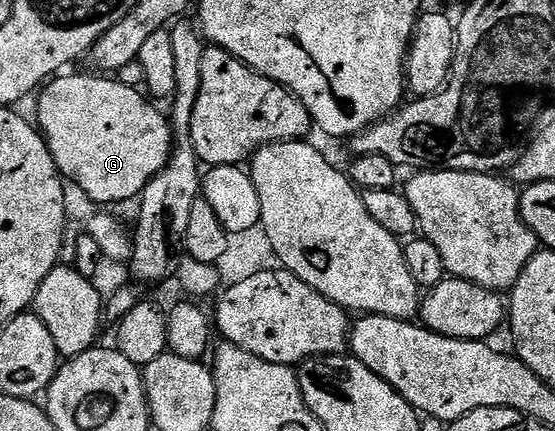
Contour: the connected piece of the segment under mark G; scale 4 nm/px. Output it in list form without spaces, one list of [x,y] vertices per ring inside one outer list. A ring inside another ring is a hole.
[[[67,75],[56,76],[38,94],[40,97],[37,128],[43,134],[43,140],[53,155],[55,166],[70,184],[72,181],[89,200],[96,201],[99,205],[111,205],[114,201],[134,202],[151,182],[151,178],[163,170],[171,157],[173,134],[168,118],[164,114],[162,117],[138,88],[125,86],[110,76],[63,76]]]

